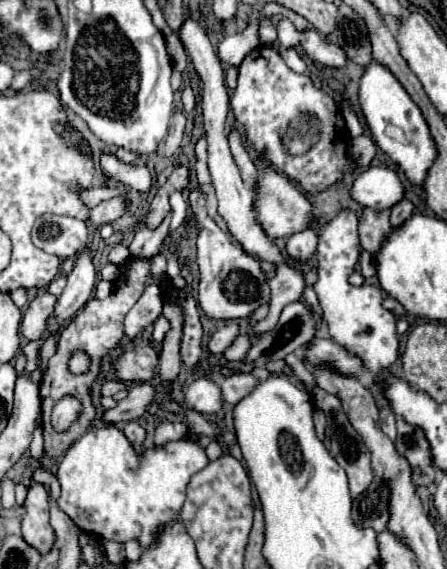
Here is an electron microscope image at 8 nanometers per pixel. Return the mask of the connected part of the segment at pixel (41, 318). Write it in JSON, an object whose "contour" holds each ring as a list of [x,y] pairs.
{"contour":[[[43,293],[41,297],[37,295],[25,309],[23,313],[23,319],[21,319],[21,335],[29,341],[33,339],[39,339],[41,337],[41,331],[45,331],[45,319],[51,315],[53,307],[57,303],[57,297],[55,295],[49,295],[49,293]]]}

